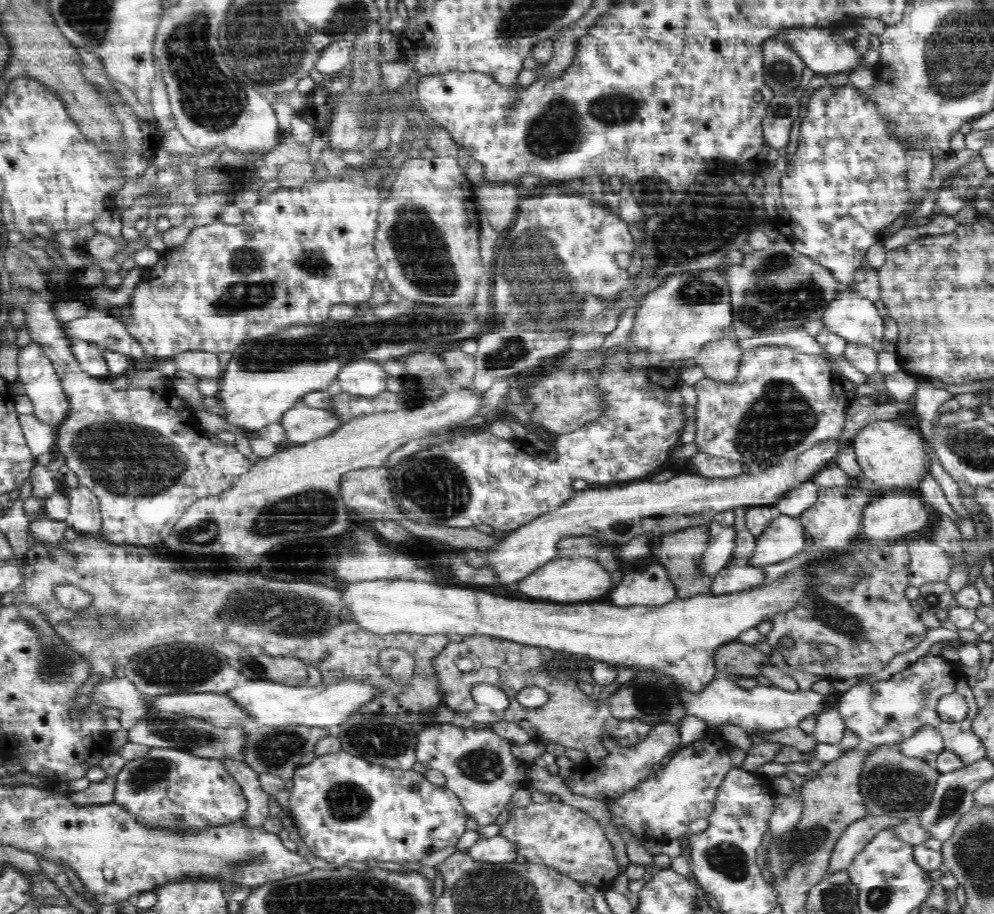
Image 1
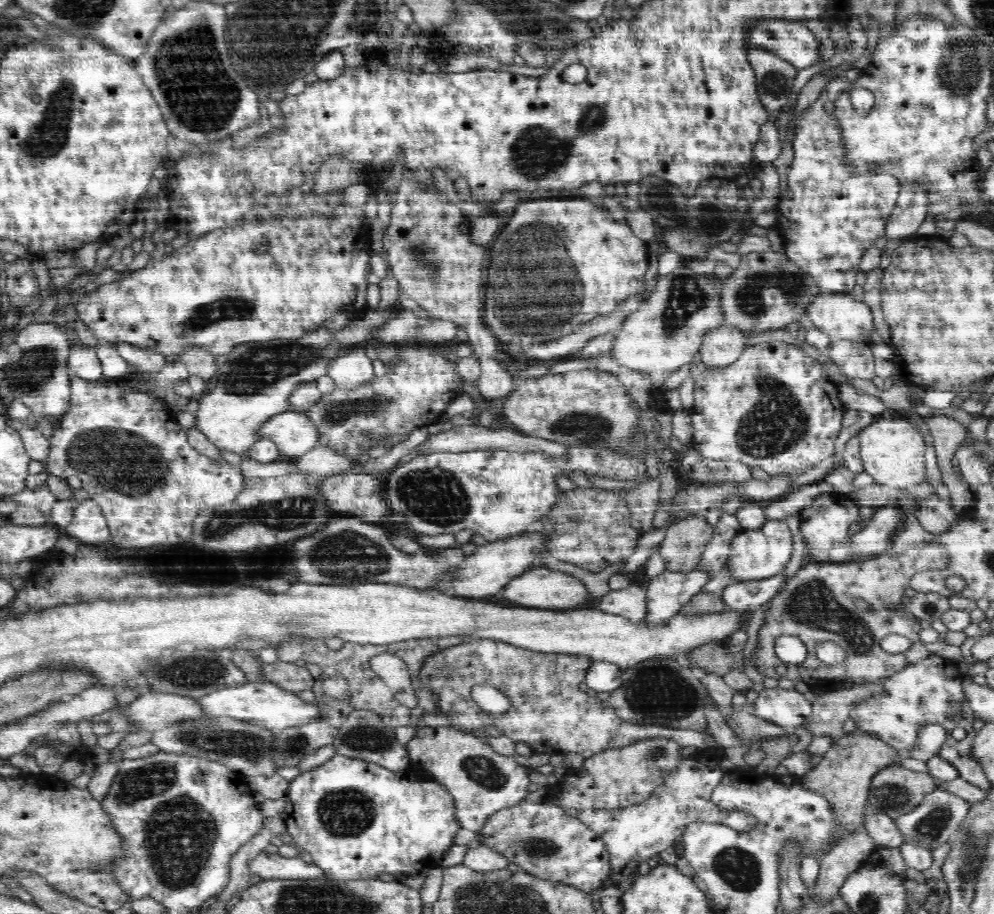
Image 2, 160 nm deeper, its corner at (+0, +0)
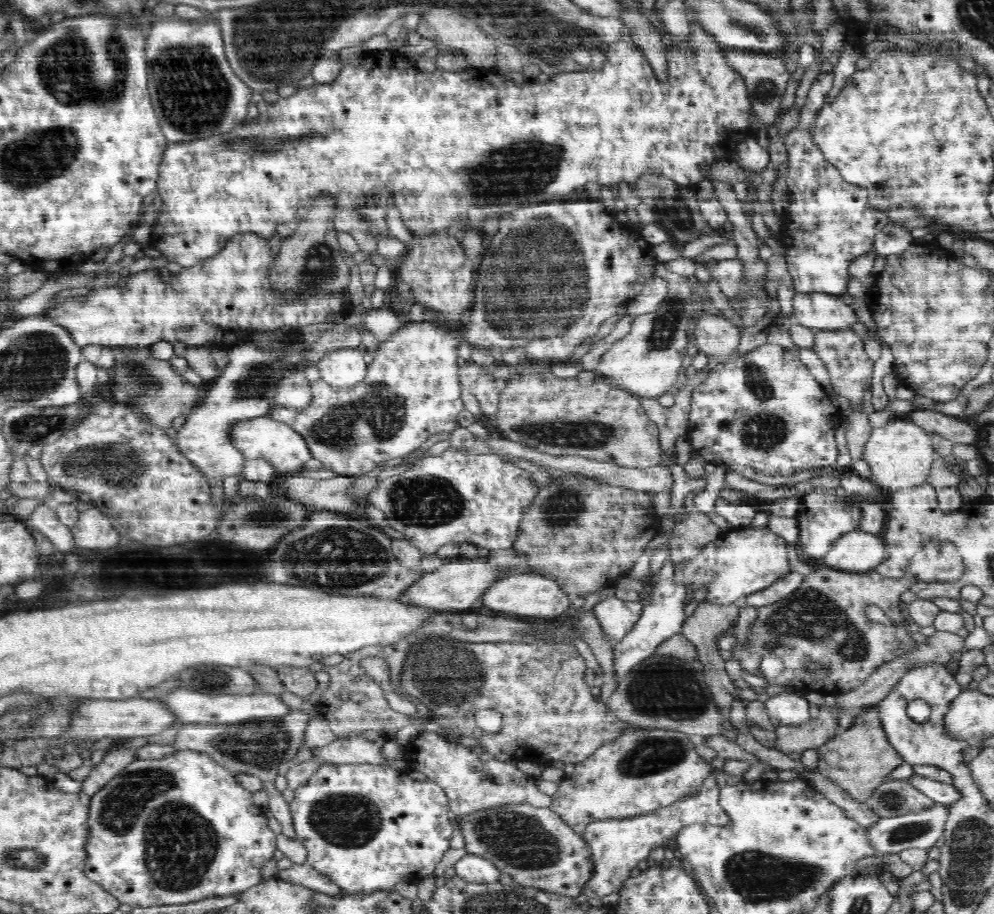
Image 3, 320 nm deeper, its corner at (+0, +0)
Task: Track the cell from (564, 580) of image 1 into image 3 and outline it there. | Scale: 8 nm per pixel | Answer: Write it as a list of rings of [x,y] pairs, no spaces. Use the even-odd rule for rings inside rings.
[[[523,571],[508,572],[485,590],[480,598],[480,606],[494,612],[516,614],[536,620],[551,620],[558,618],[565,610],[570,610],[570,599],[552,578]]]

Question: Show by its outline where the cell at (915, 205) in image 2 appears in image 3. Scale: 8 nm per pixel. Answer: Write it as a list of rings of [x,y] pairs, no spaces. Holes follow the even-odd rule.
[[[888,223],[881,232],[874,237],[874,254],[877,256],[888,257],[900,255],[905,252],[913,242],[914,238],[910,235],[910,230],[906,230],[898,223]]]

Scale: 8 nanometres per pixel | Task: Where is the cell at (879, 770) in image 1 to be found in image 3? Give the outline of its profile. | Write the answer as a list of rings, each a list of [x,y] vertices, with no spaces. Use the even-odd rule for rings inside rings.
[[[887,779],[865,804],[881,818],[900,817],[930,809],[935,804],[909,784],[908,780]]]

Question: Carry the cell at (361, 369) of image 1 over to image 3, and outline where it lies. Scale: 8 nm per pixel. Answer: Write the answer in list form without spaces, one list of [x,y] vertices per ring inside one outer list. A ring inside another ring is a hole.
[[[344,347],[326,353],[316,364],[320,379],[335,388],[350,388],[365,380],[367,371],[362,352]]]

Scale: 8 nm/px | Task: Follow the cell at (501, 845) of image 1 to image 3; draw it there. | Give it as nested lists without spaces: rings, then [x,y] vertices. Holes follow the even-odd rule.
[[[467,853],[454,865],[458,878],[466,883],[486,884],[497,882],[500,879],[500,871],[483,856]]]

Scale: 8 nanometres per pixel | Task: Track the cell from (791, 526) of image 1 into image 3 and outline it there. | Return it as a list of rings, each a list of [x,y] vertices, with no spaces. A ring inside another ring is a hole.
[[[744,526],[721,535],[714,542],[706,545],[698,556],[674,566],[673,581],[678,586],[688,589],[690,593],[703,586],[707,592],[704,601],[708,604],[729,605],[734,604],[740,598],[746,598],[746,596],[758,592],[758,590],[764,590],[766,586],[772,586],[774,582],[790,571],[786,554],[786,540],[774,535],[767,526],[758,528]]]

